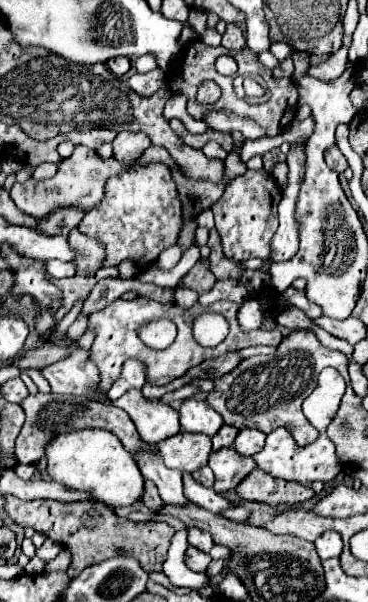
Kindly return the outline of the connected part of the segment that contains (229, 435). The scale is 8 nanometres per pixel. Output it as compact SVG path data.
M224 424L224 426L218 430L218 434L212 438L212 450L220 450L220 448L232 446L234 440L236 440L236 434L238 434L238 428Z

